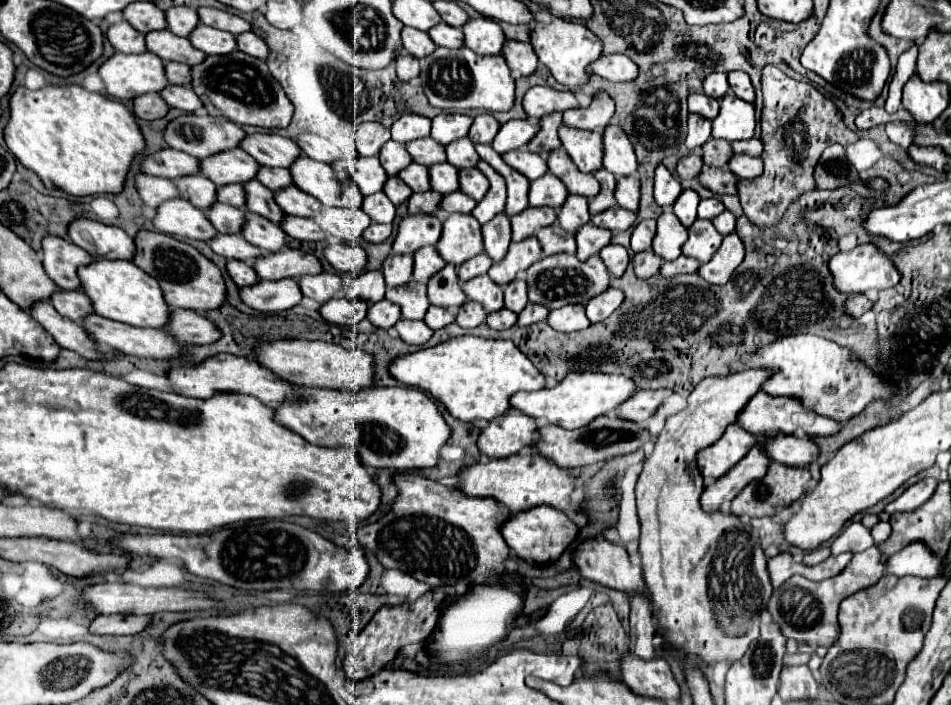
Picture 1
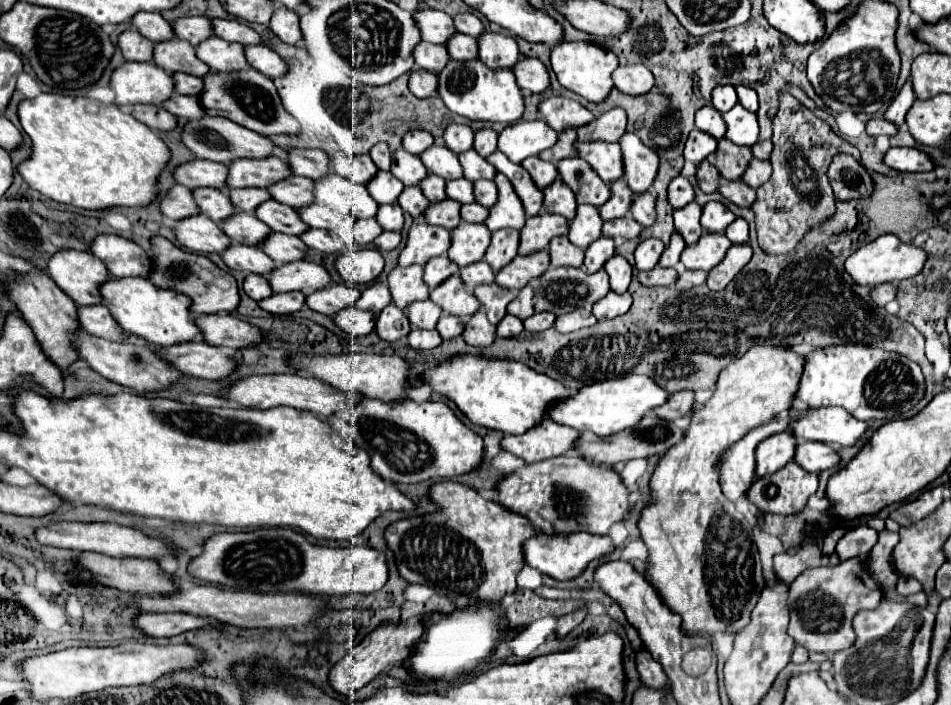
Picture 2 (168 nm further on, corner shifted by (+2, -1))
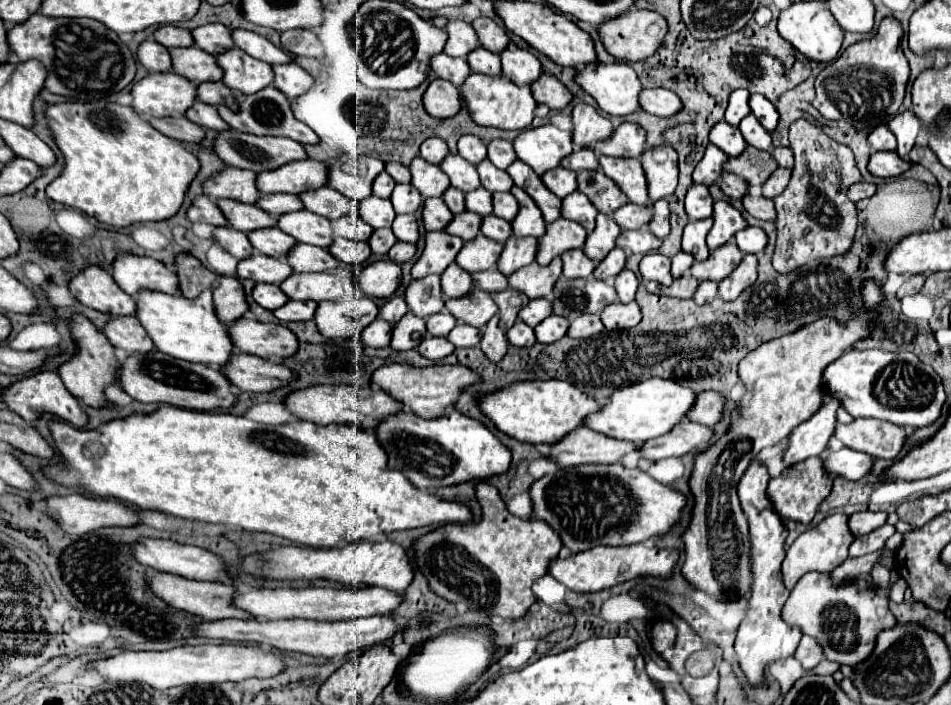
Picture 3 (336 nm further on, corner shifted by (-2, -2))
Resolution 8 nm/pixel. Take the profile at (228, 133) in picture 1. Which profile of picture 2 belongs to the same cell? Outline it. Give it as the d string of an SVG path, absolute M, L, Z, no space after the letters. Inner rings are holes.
M204 115L202 119L192 119L184 125L182 129L182 143L186 145L186 149L192 151L194 157L198 159L208 159L208 161L218 161L228 165L234 159L240 157L252 157L252 159L262 159L262 157L270 157L274 155L274 145L270 143L268 137L258 135L246 127L240 127L238 123L226 119L226 117L212 117L212 115Z

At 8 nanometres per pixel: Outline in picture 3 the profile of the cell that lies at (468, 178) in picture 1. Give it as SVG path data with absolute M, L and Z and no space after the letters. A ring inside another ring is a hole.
M494 194L494 214L498 218L504 218L508 222L514 220L514 216L518 214L518 200L512 198L512 194Z

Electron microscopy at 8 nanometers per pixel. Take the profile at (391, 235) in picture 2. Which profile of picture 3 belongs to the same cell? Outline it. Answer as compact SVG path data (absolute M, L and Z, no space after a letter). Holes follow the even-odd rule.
M396 242L396 244L392 246L392 250L388 252L388 258L390 258L392 262L402 264L402 262L408 262L414 254L416 254L416 246L414 246L414 244L408 244L408 242Z

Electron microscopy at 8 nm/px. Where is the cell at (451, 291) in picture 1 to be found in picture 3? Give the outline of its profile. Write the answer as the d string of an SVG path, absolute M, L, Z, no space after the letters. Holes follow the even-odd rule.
M472 290L468 298L446 300L446 308L456 320L462 320L474 328L486 326L486 322L498 312L498 306L492 296L480 290Z

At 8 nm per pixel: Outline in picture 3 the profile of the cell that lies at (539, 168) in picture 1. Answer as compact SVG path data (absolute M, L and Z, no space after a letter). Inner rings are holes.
M556 168L550 170L548 174L544 174L542 182L548 186L548 190L552 190L556 196L566 198L568 194L578 190L578 182L576 182L576 172L572 170L564 170L564 168Z

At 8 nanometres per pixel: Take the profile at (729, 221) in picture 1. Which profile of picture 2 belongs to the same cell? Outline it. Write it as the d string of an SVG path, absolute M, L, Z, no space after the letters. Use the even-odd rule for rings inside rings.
M738 217L726 227L724 233L732 243L746 243L748 241L748 223Z

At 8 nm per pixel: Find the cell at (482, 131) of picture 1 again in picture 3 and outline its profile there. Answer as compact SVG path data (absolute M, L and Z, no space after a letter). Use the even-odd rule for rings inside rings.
M492 140L488 144L488 160L500 168L500 170L506 170L514 160L518 160L516 152L514 152L514 146L512 142L508 140Z

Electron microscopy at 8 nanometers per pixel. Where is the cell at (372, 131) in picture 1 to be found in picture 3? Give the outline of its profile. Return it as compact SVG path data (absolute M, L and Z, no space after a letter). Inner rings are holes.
M394 162L394 164L386 164L386 172L388 172L398 184L408 184L408 182L412 180L410 170L408 170L406 166L398 164L398 162Z

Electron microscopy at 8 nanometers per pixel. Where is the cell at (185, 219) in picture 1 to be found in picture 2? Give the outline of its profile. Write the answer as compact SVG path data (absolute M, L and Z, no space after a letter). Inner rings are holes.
M204 213L176 221L176 227L172 231L180 245L196 253L222 253L230 245L230 239L220 229L220 225L208 219Z

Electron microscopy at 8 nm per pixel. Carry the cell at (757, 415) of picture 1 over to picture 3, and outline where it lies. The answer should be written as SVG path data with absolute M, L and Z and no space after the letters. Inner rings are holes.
M858 418L852 424L838 424L836 438L852 450L872 454L874 458L896 460L906 444L908 432L890 422Z

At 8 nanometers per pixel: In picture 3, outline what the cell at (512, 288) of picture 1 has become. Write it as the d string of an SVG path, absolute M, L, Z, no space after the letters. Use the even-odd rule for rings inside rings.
M536 298L536 300L530 300L522 310L520 310L520 320L524 320L530 328L538 326L542 320L546 320L548 316L552 314L552 306L550 302L544 298Z

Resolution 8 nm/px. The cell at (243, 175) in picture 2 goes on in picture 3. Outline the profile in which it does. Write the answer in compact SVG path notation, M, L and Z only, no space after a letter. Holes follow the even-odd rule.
M318 160L292 162L280 170L258 174L256 184L262 194L302 194L328 184L328 164Z

